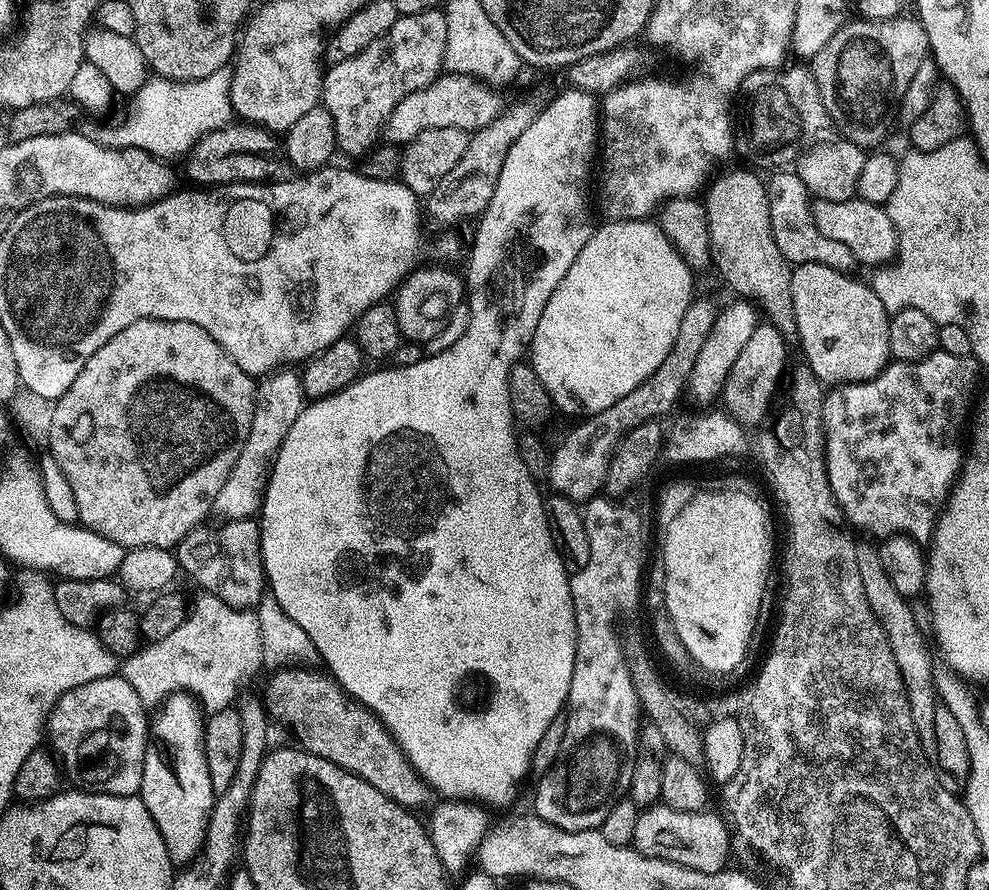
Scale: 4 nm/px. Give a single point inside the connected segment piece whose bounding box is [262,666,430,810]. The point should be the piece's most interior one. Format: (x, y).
(329, 723)

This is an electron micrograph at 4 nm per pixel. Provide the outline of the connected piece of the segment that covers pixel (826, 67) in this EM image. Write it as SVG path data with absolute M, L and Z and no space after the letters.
M865 18L865 20L852 20L849 24L844 24L835 29L830 38L830 42L826 42L826 46L822 46L822 50L818 50L818 54L811 57L810 71L814 82L818 86L818 94L820 100L826 106L828 111L828 119L834 125L843 139L849 140L859 145L860 148L865 150L876 150L881 147L880 144L888 136L888 131L892 128L892 123L895 125L898 120L898 113L900 110L900 103L902 98L906 94L906 86L910 86L910 78L914 78L914 73L917 72L918 66L922 66L924 60L929 59L930 49L928 46L928 35L924 27L920 25L919 19L912 18L912 20L904 20L905 18L893 18L890 20L873 20L871 18Z

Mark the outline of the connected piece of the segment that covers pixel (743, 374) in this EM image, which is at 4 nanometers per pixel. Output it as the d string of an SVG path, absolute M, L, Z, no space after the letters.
M757 323L754 334L750 334L742 354L730 366L730 374L724 383L722 404L729 416L741 425L760 424L768 412L768 372L780 372L788 364L789 341L773 324Z

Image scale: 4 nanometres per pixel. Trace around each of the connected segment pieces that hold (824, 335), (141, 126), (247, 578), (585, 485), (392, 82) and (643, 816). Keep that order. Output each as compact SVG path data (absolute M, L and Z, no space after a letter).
M797 264L792 270L790 294L794 298L798 345L808 359L806 366L828 386L872 380L890 363L890 313L874 294L871 283L863 284L856 278L817 264Z
M231 67L222 70L214 70L206 78L197 80L167 80L165 76L155 74L149 75L144 85L134 93L136 100L132 104L132 117L125 124L117 128L104 128L98 133L100 143L107 148L137 148L146 150L151 156L161 158L183 157L192 151L192 147L200 141L203 136L214 130L224 128L233 119L232 102L230 100L230 82L232 81Z
M255 519L229 520L217 523L217 528L201 526L194 529L186 538L182 538L174 549L174 555L178 561L181 573L188 572L188 576L207 595L217 596L226 606L255 609L260 599L266 593L266 577L264 574L264 559L260 553L260 526Z
M693 299L686 314L682 314L682 326L678 326L678 338L674 338L674 346L670 346L670 354L662 358L662 366L646 378L626 398L618 398L614 406L606 406L598 414L581 419L580 424L551 453L548 462L547 483L552 484L551 491L558 496L565 496L577 502L587 502L601 495L606 482L606 470L610 470L610 458L624 435L633 428L642 426L648 420L659 421L676 404L679 396L685 395L690 370L694 370L694 362L698 358L702 345L716 321L717 305L708 300Z
M431 8L422 10L422 14L397 16L394 26L390 26L390 30L382 34L382 38L374 38L374 42L370 42L370 46L366 46L362 54L354 54L354 58L346 58L346 62L331 65L324 73L322 106L334 118L337 149L355 158L364 156L377 143L394 106L398 106L398 102L402 102L406 94L414 94L414 90L422 90L441 75L445 50L446 18L440 8Z
M657 802L652 807L643 809L637 815L631 847L641 852L644 856L658 858L666 862L674 862L678 866L686 866L690 870L698 870L702 874L725 871L729 867L728 832L730 836L730 828L726 823L725 817L719 811L717 811L718 813L712 811L683 812L682 810L674 810L670 805L663 802Z

